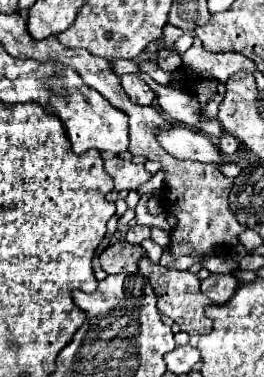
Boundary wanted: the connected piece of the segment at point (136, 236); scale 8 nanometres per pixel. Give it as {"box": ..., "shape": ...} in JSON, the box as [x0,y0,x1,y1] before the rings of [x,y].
{"box":[126,224,150,244],"shape":[[[134,224],[128,232],[126,232],[126,242],[128,244],[142,244],[142,240],[150,238],[150,228],[148,226],[138,226]]]}

